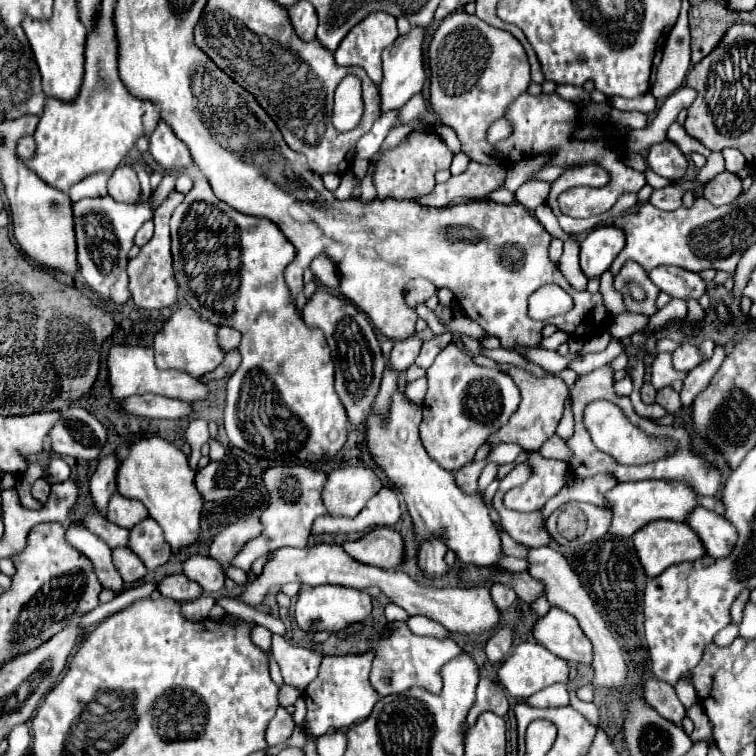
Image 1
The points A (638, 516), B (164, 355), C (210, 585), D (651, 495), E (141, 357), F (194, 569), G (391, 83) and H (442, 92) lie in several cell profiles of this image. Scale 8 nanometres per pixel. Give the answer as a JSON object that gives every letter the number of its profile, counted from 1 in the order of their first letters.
{"A":1,"B":2,"C":3,"D":1,"E":4,"F":3,"G":5,"H":6}

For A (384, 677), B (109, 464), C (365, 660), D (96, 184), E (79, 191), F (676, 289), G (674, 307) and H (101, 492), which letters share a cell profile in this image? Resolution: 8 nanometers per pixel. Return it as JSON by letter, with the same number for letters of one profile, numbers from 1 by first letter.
{"A":1,"B":2,"C":3,"D":4,"E":4,"F":5,"G":6,"H":2}

